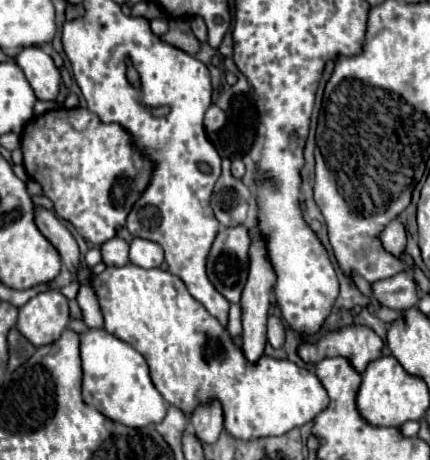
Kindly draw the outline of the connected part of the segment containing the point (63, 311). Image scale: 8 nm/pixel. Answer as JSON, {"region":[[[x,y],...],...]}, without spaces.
{"region":[[[48,290],[36,294],[20,308],[16,328],[38,348],[56,342],[68,322],[68,300],[58,290]]]}

